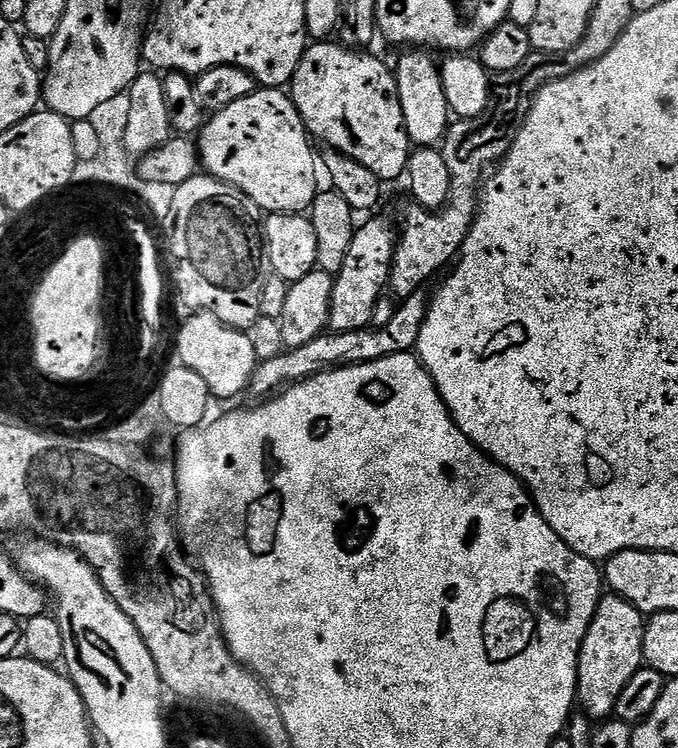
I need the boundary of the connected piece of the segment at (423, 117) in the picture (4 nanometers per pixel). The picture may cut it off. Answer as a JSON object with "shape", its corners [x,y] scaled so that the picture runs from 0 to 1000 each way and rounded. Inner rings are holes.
{"shape":[[[602,67],[586,86],[581,100],[587,115],[587,131],[593,136],[593,158],[602,186],[609,194],[634,198],[647,194],[659,182],[664,151],[658,136],[658,120],[652,120],[649,86],[631,67]]]}

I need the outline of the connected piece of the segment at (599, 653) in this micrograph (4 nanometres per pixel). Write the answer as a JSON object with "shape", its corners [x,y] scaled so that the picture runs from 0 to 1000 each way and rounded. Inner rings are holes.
{"shape":[[[907,794],[886,795],[876,826],[864,842],[864,853],[853,874],[850,928],[858,952],[875,965],[889,965],[904,956],[917,922],[929,906],[951,892],[950,837],[951,820],[942,818],[923,799]]]}

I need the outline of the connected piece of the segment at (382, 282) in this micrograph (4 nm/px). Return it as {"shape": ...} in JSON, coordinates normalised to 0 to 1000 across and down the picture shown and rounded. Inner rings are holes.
{"shape":[[[543,294],[527,303],[516,324],[516,336],[504,361],[494,365],[490,409],[484,432],[491,444],[521,444],[546,434],[552,414],[562,397],[568,394],[569,381],[578,366],[578,348],[584,344],[587,316],[566,294]]]}

